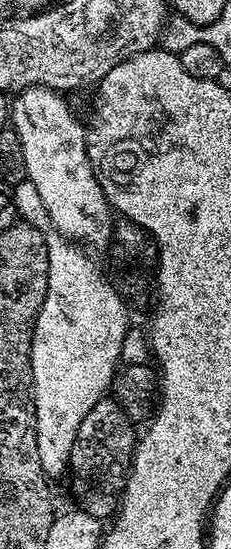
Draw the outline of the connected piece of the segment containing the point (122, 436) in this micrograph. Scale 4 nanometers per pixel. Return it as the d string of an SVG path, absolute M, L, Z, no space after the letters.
M113 400L100 401L87 409L80 428L76 428L76 444L72 444L68 467L77 509L101 520L109 519L117 511L134 452L136 430L134 434L133 425L126 411Z

